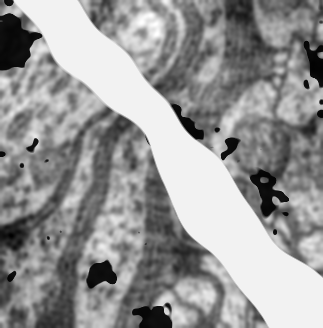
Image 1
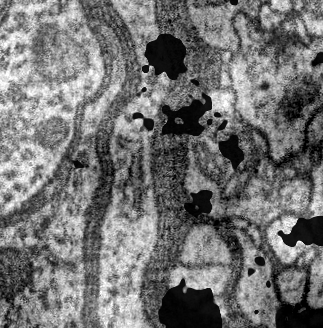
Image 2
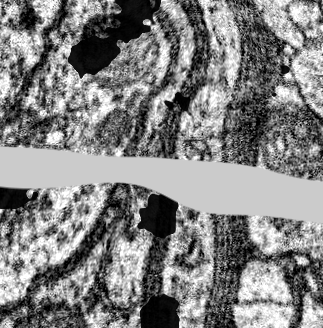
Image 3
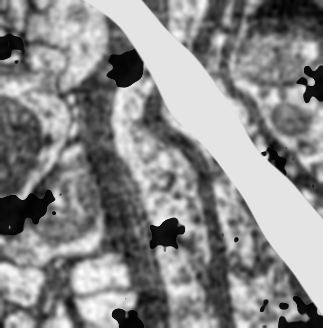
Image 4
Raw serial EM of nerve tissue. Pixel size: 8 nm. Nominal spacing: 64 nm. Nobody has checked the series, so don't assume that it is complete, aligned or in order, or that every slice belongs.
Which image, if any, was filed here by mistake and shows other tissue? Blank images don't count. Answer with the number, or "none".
none

